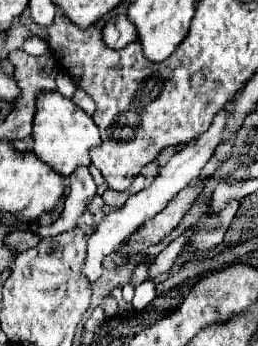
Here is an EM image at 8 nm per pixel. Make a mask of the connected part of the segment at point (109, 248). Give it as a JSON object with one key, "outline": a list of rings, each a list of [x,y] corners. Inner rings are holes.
{"outline":[[[224,107],[220,113],[216,113],[216,119],[212,121],[212,127],[208,127],[208,131],[204,131],[204,135],[200,135],[200,139],[196,139],[194,143],[188,143],[186,147],[182,147],[162,169],[160,173],[156,175],[156,179],[152,181],[152,185],[148,185],[146,189],[142,189],[140,193],[132,195],[126,205],[118,211],[112,211],[110,215],[106,215],[98,229],[88,235],[88,255],[86,255],[86,265],[84,265],[84,275],[88,275],[88,279],[96,281],[100,277],[100,271],[102,271],[102,261],[106,255],[110,255],[112,251],[116,251],[146,219],[150,219],[152,215],[160,213],[162,207],[166,207],[166,203],[178,193],[182,191],[192,179],[196,179],[200,175],[200,171],[204,169],[204,165],[212,159],[214,155],[214,149],[218,147],[220,139],[222,139],[222,133],[226,129],[226,121],[228,121],[228,115],[230,115],[230,107]]]}

